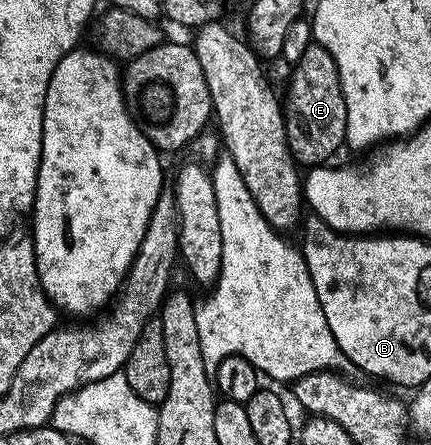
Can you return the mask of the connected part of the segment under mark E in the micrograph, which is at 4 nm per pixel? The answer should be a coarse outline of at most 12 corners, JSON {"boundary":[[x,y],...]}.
{"boundary":[[316,43],[283,97],[294,162],[317,167],[345,145],[339,67]]}

